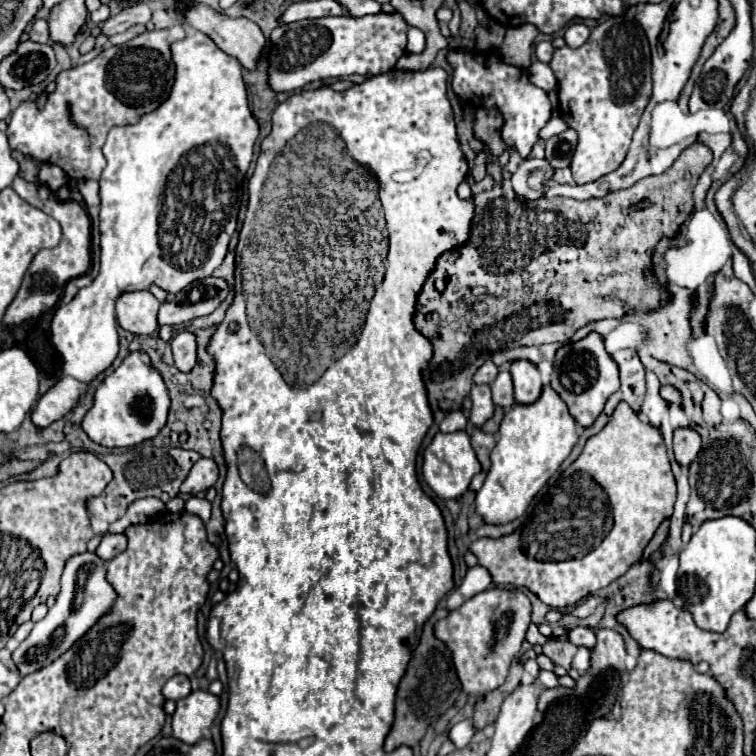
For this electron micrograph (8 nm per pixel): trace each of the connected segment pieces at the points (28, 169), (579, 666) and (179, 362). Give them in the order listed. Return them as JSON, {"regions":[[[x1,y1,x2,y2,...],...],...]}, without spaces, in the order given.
{"regions":[[[14,151,12,157,20,163,20,177,24,177,26,181,38,181,38,163,36,161,28,161,26,155,22,155,20,151]],[[578,647,576,655,574,655,574,659,572,659,572,669,576,669,578,673,584,675,584,673,590,669,590,661,592,661,590,651,588,651,586,647]],[[182,331,172,339,170,345,174,353,174,367,182,373,192,371,196,363,196,337,188,331]]]}

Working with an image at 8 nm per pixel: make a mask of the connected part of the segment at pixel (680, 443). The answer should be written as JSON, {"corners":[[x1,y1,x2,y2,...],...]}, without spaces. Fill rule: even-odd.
{"corners":[[676,429,674,431,674,457,682,469,688,469,702,449,700,435,694,429]]}

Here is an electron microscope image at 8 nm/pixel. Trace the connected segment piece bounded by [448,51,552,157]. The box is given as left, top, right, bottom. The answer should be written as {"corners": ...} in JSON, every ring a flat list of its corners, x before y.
{"corners":[[452,51,448,53,448,63,454,69,454,93,472,107,498,107,504,115,502,139,506,147,514,147,522,157,528,157,532,145,538,139,538,131,552,117,552,103,548,93,536,85,532,85,526,77,526,71,516,69,504,61,494,51,488,53,464,53]]}

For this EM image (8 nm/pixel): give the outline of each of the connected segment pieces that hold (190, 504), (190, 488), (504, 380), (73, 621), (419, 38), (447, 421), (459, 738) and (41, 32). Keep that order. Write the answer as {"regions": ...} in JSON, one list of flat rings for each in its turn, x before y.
{"regions":[[[190,497,186,501,186,511,188,513,194,513,198,515,204,523,210,519,210,503,206,499,200,499,200,497]],[[200,459,194,463,194,467,190,469,186,481,180,487,180,493,190,493,196,495,200,491,210,489,218,479,218,467,212,459]],[[500,369,498,377,492,381,492,399,494,405,500,405,504,409,510,409,516,401,514,401,514,387,512,387,512,377,508,369]],[[86,551,68,559,68,565,62,573,62,589,56,599,56,605,48,609,48,615,34,625,32,633,12,653,12,661,22,677,56,661,100,619,100,613,106,613,112,607,116,591,112,589,112,585,108,585,104,573,106,563,100,561,94,553]],[[410,27,408,29,408,53,422,53,424,51,424,45,426,45,426,35,416,29,416,27]],[[462,411,456,413,448,413,448,417,444,417,444,421,440,423,440,431,442,433,454,433,454,431,464,431,466,429,466,417,462,415]],[[464,719,464,721,456,723,454,727,450,727,448,737,452,739,452,743,454,743,458,749,462,749,462,747,466,747,466,745,470,743,474,731,476,731,476,729,474,729,472,721,470,721,470,719]],[[36,19,32,29,30,29,30,39,36,43,48,43,50,41,50,33,48,33,48,23,46,19]]]}

